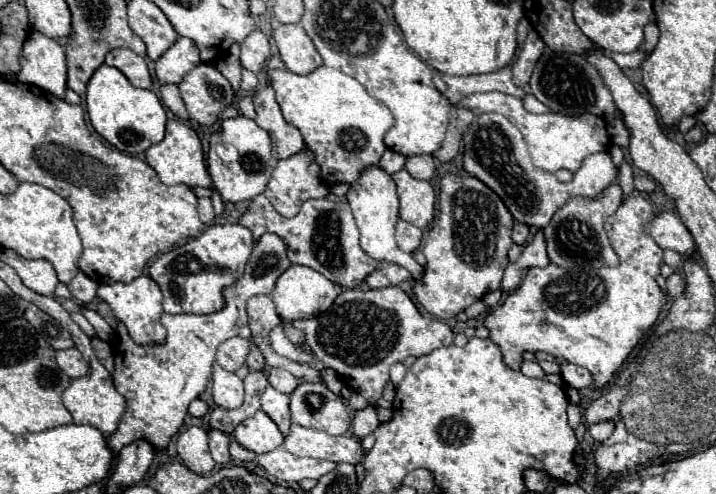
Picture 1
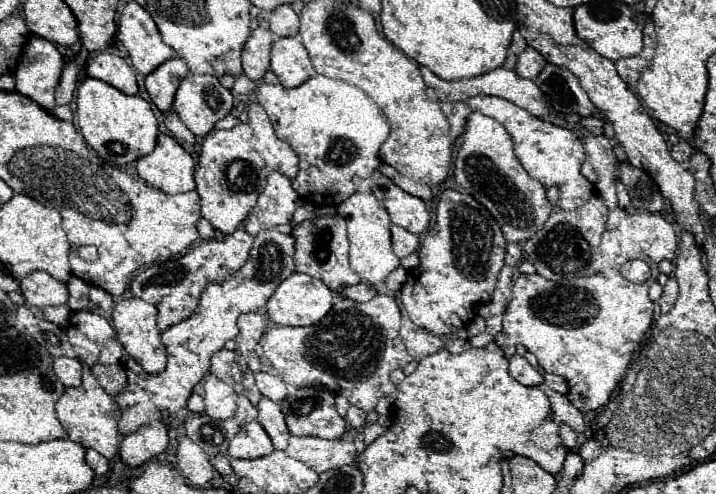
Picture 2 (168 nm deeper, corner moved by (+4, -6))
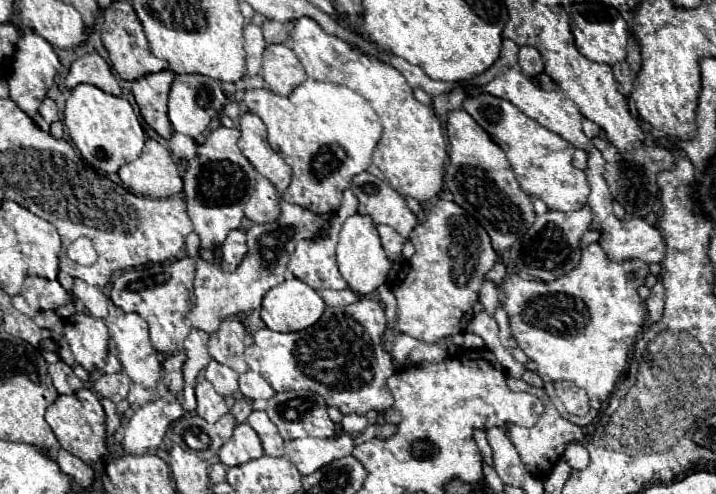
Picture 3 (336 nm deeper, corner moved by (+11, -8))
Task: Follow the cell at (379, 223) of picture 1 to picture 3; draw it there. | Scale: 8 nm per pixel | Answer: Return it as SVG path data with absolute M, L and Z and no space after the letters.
M353 214L345 220L341 232L339 232L339 244L337 244L337 266L345 282L349 284L349 290L353 290L359 296L367 296L375 292L385 280L387 272L391 268L391 262L387 260L377 228L369 216Z

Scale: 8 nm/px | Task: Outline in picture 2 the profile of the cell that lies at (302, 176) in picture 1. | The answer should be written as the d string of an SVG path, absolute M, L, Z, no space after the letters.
M270 172L268 184L258 198L258 208L268 226L290 224L294 210L302 204L300 194L292 188L292 178L282 172Z

